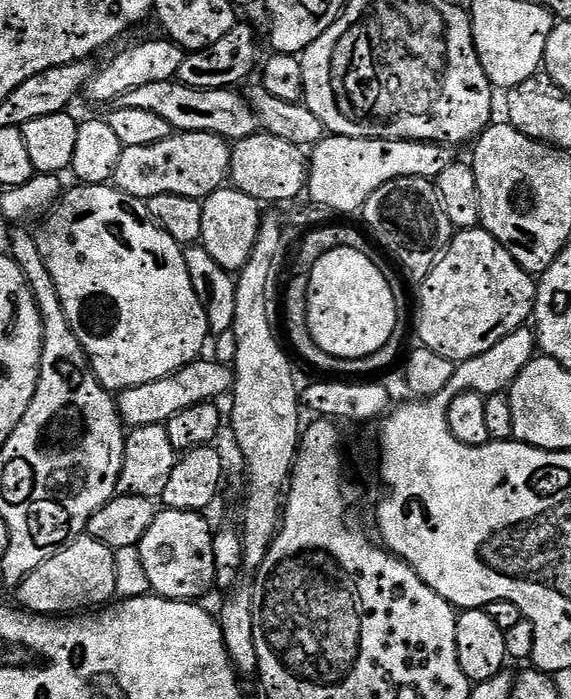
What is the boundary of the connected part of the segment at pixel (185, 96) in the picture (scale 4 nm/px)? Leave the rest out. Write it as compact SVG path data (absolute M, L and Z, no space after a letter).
M175 79L166 82L150 82L150 86L141 86L139 90L130 90L130 94L120 97L121 108L134 110L150 110L150 114L158 114L162 122L166 122L177 133L182 132L216 132L229 142L235 142L254 136L258 131L256 115L252 113L247 99L239 96L239 91L230 88L191 88Z

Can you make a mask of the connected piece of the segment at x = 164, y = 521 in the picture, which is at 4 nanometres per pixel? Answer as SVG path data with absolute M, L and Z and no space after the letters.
M164 508L157 511L150 530L139 542L142 554L142 566L150 578L150 586L155 595L167 600L199 601L216 583L214 570L214 535L213 525L204 521L205 517L198 512L183 512Z

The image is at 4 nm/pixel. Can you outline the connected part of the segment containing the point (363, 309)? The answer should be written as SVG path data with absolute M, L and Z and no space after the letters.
M339 248L318 258L318 266L314 266L312 271L307 273L309 333L321 350L339 360L357 360L382 350L382 346L390 342L390 334L398 330L396 296L374 261L372 256L358 254L358 250Z

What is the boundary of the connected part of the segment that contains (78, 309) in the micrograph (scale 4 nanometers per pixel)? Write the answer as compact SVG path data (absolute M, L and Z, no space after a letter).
M86 184L70 187L61 195L59 203L49 212L40 225L40 232L35 233L38 250L42 254L42 262L46 262L46 270L50 270L50 278L54 278L54 286L58 289L58 298L62 298L62 310L66 310L66 318L70 322L70 330L82 342L82 350L88 355L98 382L113 394L125 392L134 386L146 386L146 382L158 382L158 378L166 378L187 364L192 364L201 355L204 343L209 343L210 333L206 314L194 294L194 286L190 286L190 274L186 274L184 248L165 228L160 227L148 212L145 201L126 194L121 188L106 184Z

